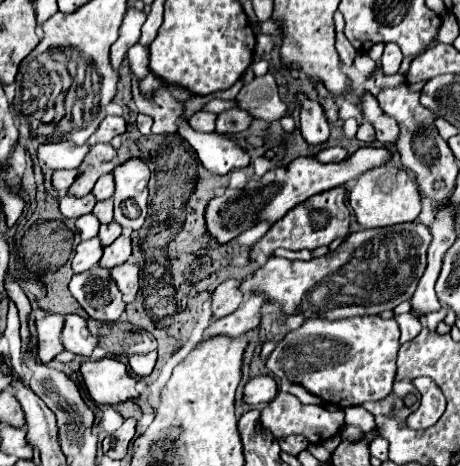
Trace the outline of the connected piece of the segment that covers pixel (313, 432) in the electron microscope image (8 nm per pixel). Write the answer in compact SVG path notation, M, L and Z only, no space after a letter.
M278 392L278 396L272 402L268 402L266 408L262 410L262 424L276 436L276 440L292 434L302 434L310 444L322 444L328 438L342 432L344 412L330 412L324 406L304 406L296 396Z

